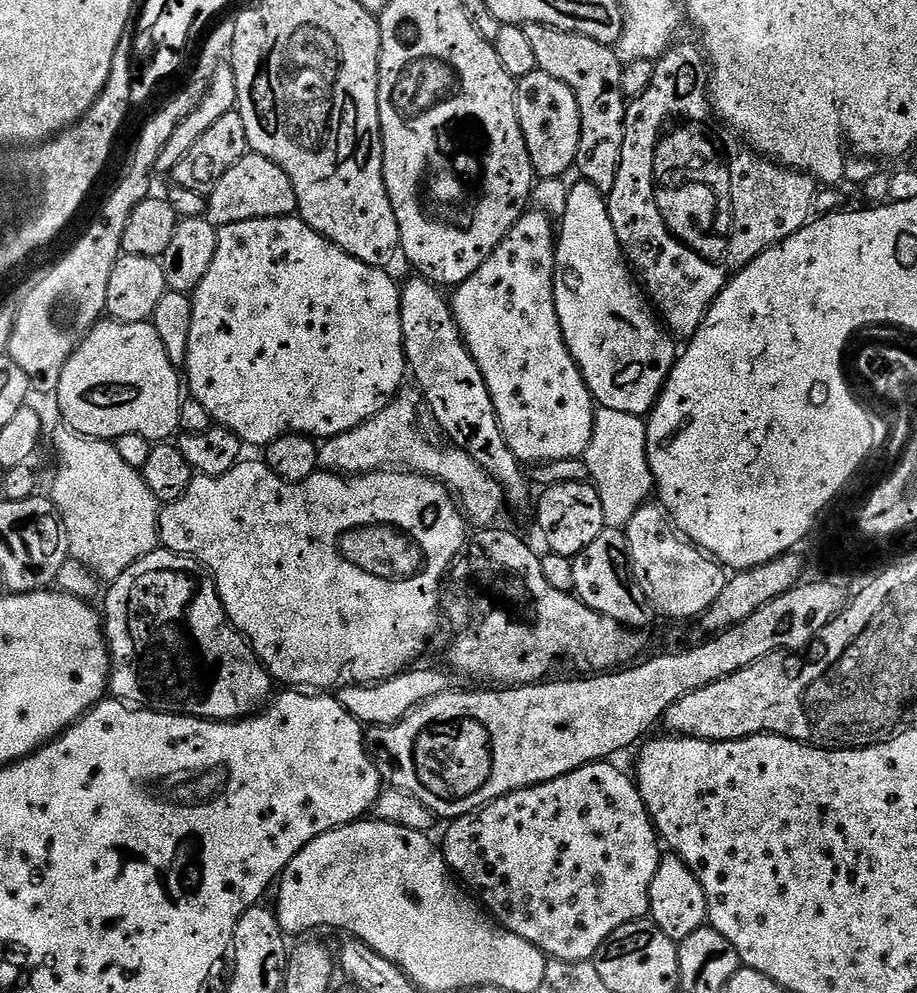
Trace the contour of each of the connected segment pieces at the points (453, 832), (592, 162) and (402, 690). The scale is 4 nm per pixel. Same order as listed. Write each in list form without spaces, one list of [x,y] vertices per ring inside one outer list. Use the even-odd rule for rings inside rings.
[[[612,762],[587,764],[562,778],[554,778],[545,784],[536,784],[533,788],[511,792],[498,798],[494,803],[487,804],[478,812],[472,812],[468,816],[459,816],[457,820],[451,821],[447,828],[448,833],[444,836],[442,851],[449,869],[475,893],[479,903],[495,917],[503,928],[508,928],[514,934],[526,938],[526,942],[538,946],[541,952],[552,960],[591,961],[596,951],[603,948],[604,943],[612,937],[614,930],[635,920],[643,920],[649,915],[650,882],[654,882],[654,874],[658,874],[658,866],[662,859],[662,851],[660,852],[662,841],[656,831],[656,825],[652,823],[652,817],[648,814],[648,807],[644,805],[644,799],[640,797],[640,790],[635,779],[629,773],[627,776],[626,773],[619,772]]]
[[[525,24],[523,30],[534,49],[537,69],[566,82],[579,100],[582,131],[576,155],[579,175],[598,186],[600,192],[611,192],[622,162],[624,119],[628,113],[628,104],[620,89],[624,68],[617,49],[578,32],[551,28],[549,24]]]
[[[413,667],[411,670],[399,672],[381,684],[349,684],[341,687],[338,692],[340,704],[346,711],[359,720],[364,726],[387,726],[410,715],[420,704],[430,698],[440,696],[449,691],[448,676],[436,668]]]

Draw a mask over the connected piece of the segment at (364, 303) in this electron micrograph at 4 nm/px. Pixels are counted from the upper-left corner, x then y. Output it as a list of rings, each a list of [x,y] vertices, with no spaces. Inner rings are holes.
[[[295,215],[291,216],[275,216],[269,220],[247,220],[246,222],[234,222],[233,224],[223,225],[218,231],[218,250],[214,254],[214,262],[210,262],[210,270],[206,270],[206,278],[202,278],[202,282],[196,291],[191,293],[192,301],[192,321],[190,322],[190,342],[188,343],[188,357],[185,360],[185,367],[188,368],[188,376],[186,372],[186,388],[190,391],[191,399],[202,402],[202,406],[206,406],[206,410],[212,416],[213,421],[219,427],[229,428],[236,436],[239,436],[245,445],[261,444],[267,446],[273,444],[278,438],[299,434],[301,436],[311,436],[313,438],[327,438],[337,436],[338,434],[346,434],[346,430],[354,430],[358,426],[362,426],[370,418],[374,418],[383,408],[387,408],[397,396],[400,395],[405,387],[404,375],[409,375],[408,357],[404,355],[404,335],[402,334],[402,314],[400,313],[400,294],[401,285],[392,281],[391,271],[383,268],[375,268],[366,262],[362,262],[358,258],[354,258],[348,252],[344,252],[338,245],[333,244],[331,240],[327,240],[324,236],[320,236],[309,224],[305,224],[303,220]]]

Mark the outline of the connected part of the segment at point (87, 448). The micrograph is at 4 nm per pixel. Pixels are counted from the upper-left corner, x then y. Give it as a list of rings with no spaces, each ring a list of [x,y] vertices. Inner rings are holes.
[[[67,426],[56,432],[56,452],[60,455],[60,469],[52,484],[50,499],[64,525],[70,556],[84,563],[101,581],[111,582],[120,577],[134,562],[155,552],[160,544],[160,508],[143,475],[118,454],[115,443],[81,436]]]

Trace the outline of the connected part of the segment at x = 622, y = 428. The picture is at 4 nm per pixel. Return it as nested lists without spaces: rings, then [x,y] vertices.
[[[597,407],[592,437],[582,459],[584,465],[588,467],[591,483],[602,498],[602,514],[605,525],[610,528],[627,529],[630,518],[634,518],[634,514],[642,505],[649,503],[651,496],[648,495],[653,495],[654,492],[651,464],[648,461],[647,423],[634,414],[622,414],[622,410]]]

